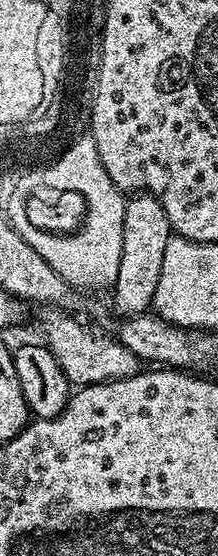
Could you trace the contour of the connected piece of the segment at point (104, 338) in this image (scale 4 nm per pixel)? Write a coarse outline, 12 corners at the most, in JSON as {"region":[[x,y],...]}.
{"region":[[57,309],[42,315],[44,345],[72,385],[138,374],[118,338]]}

